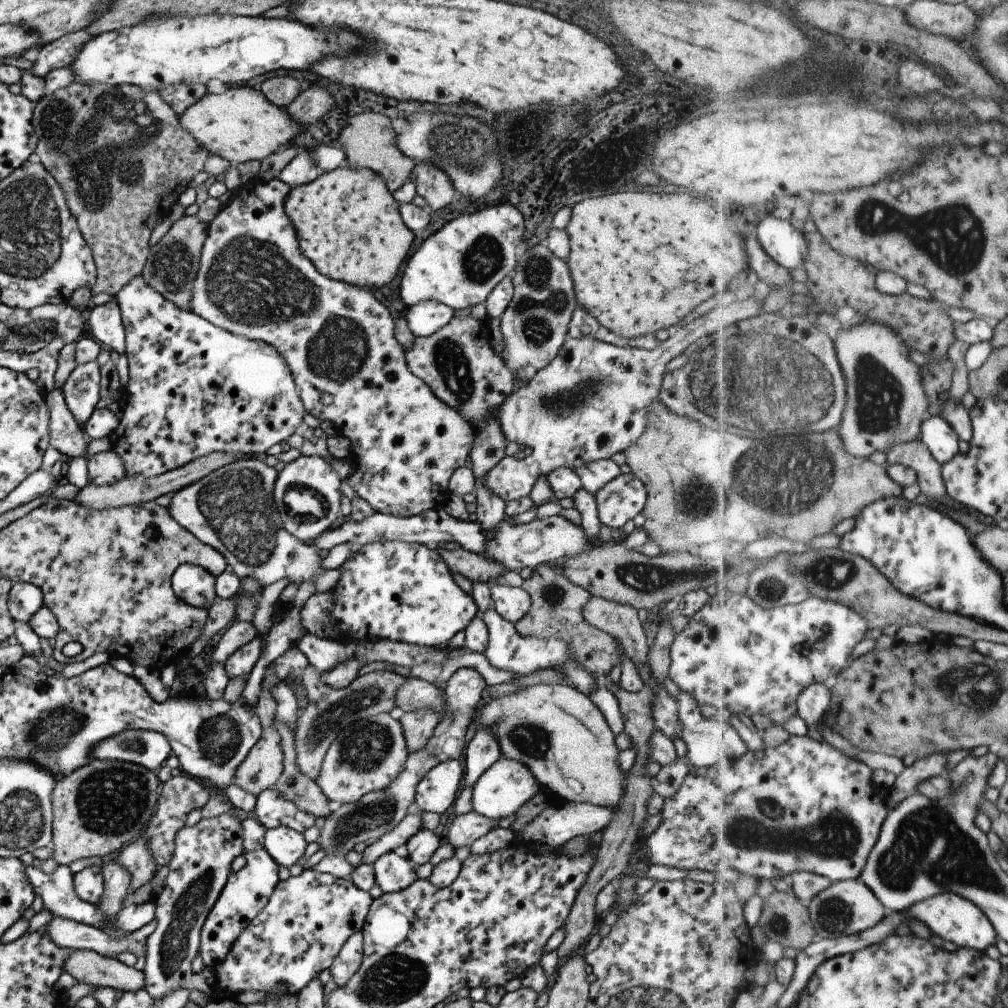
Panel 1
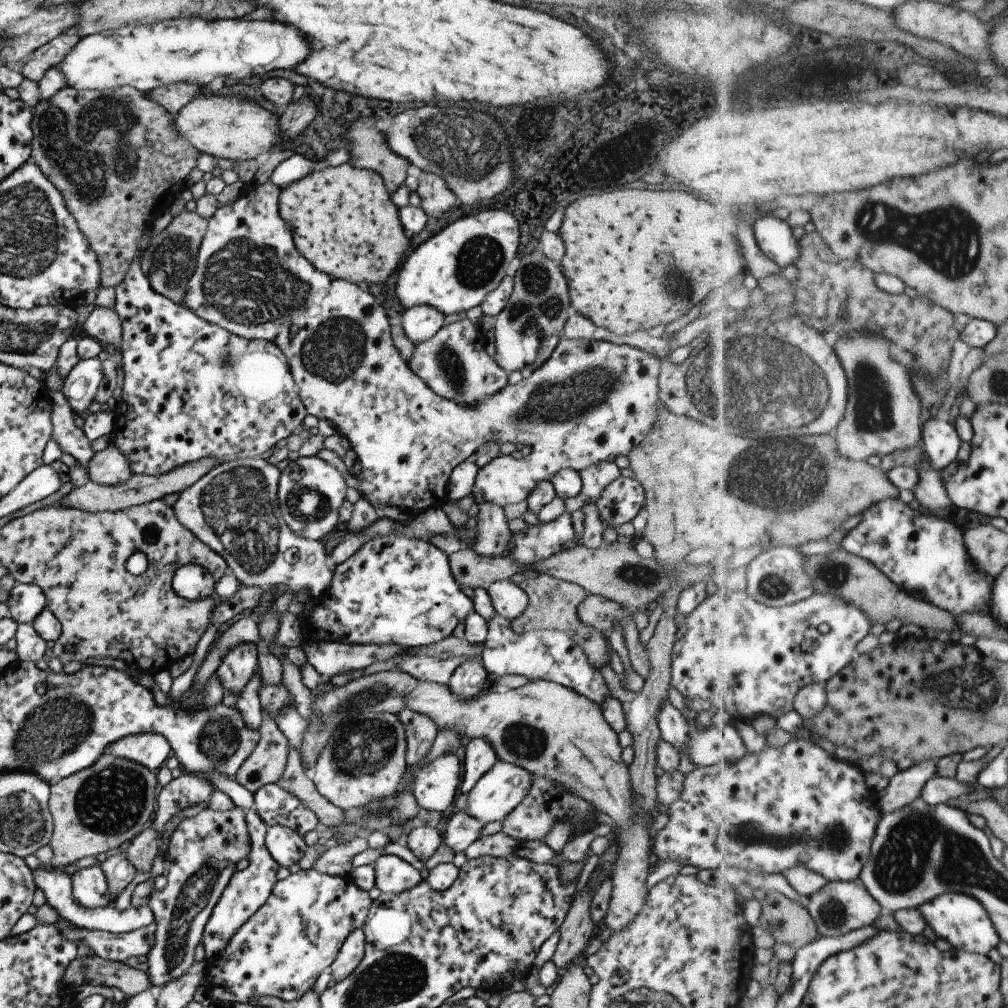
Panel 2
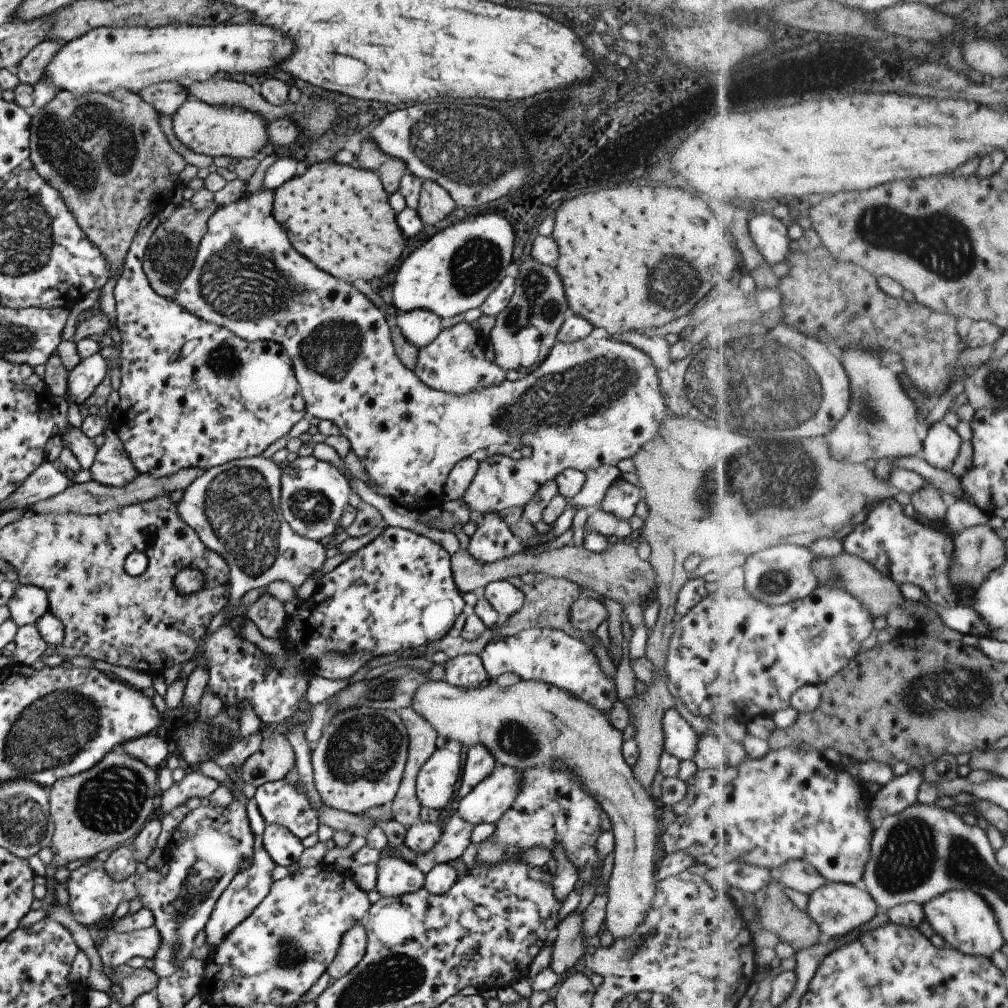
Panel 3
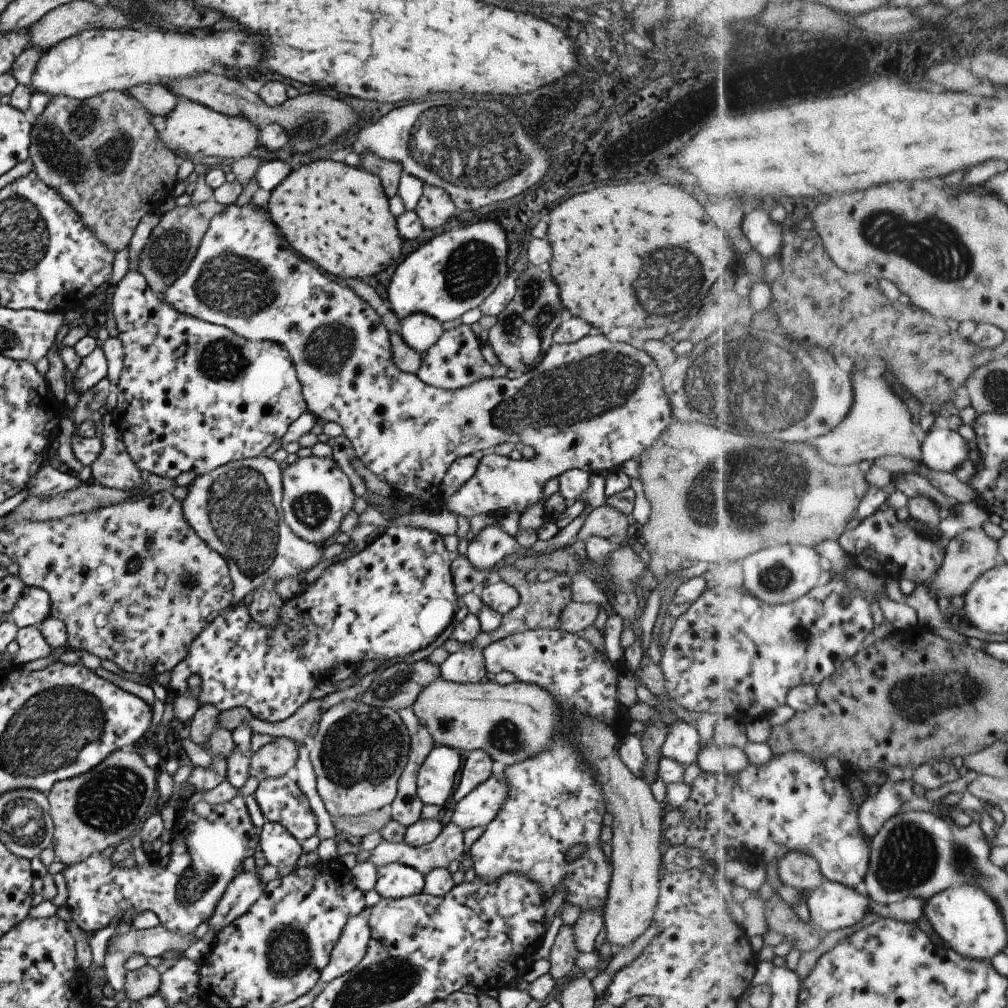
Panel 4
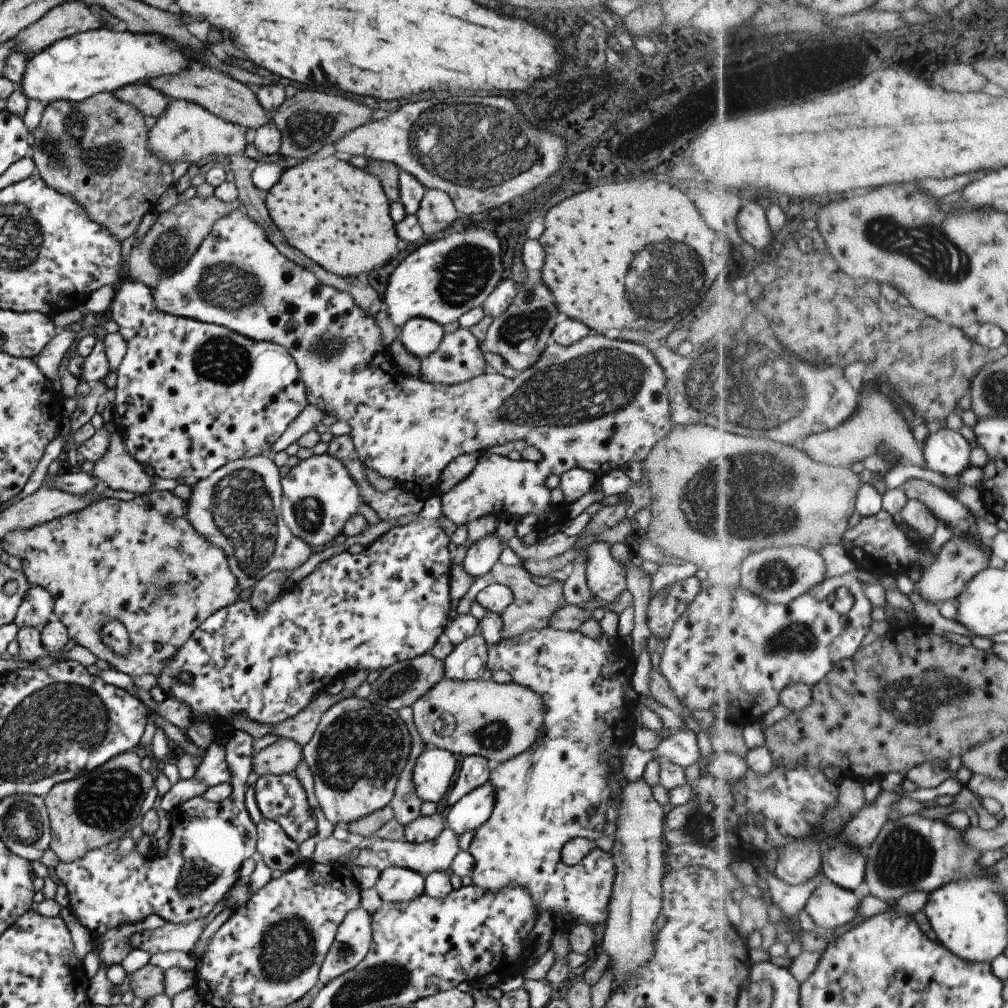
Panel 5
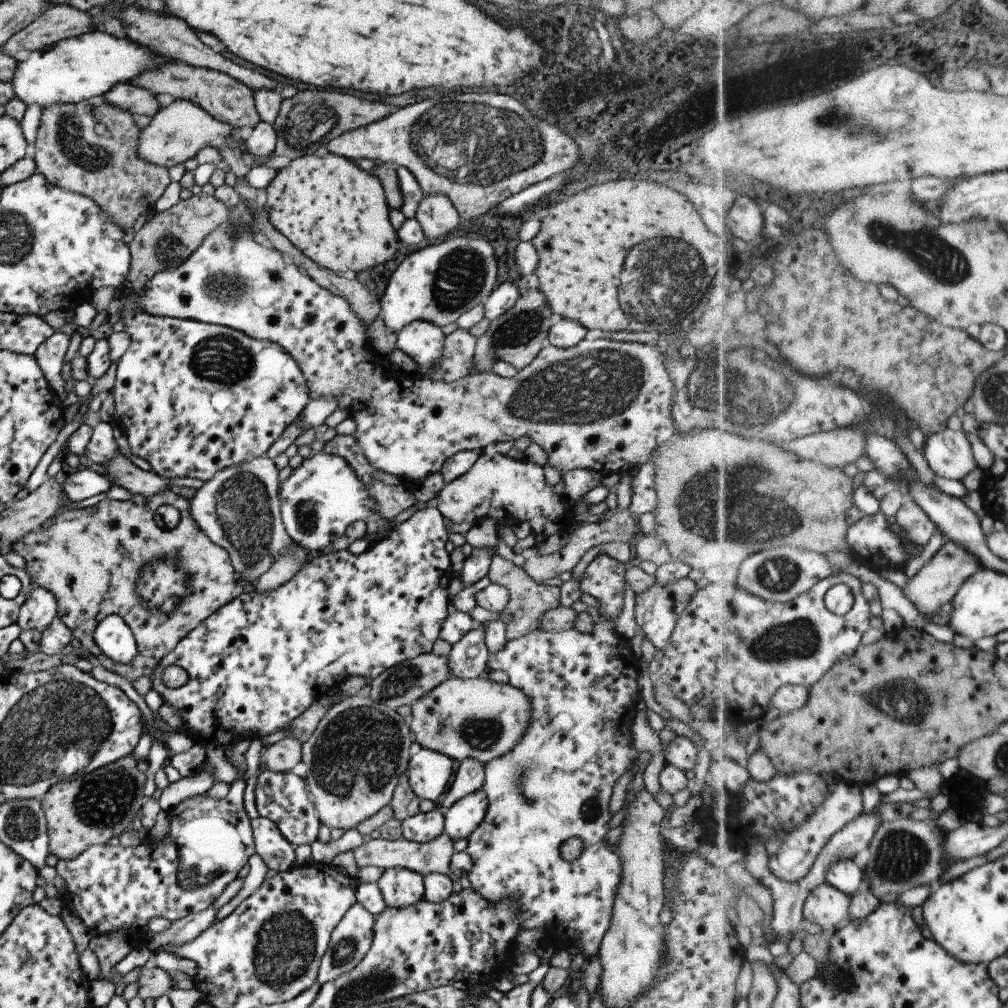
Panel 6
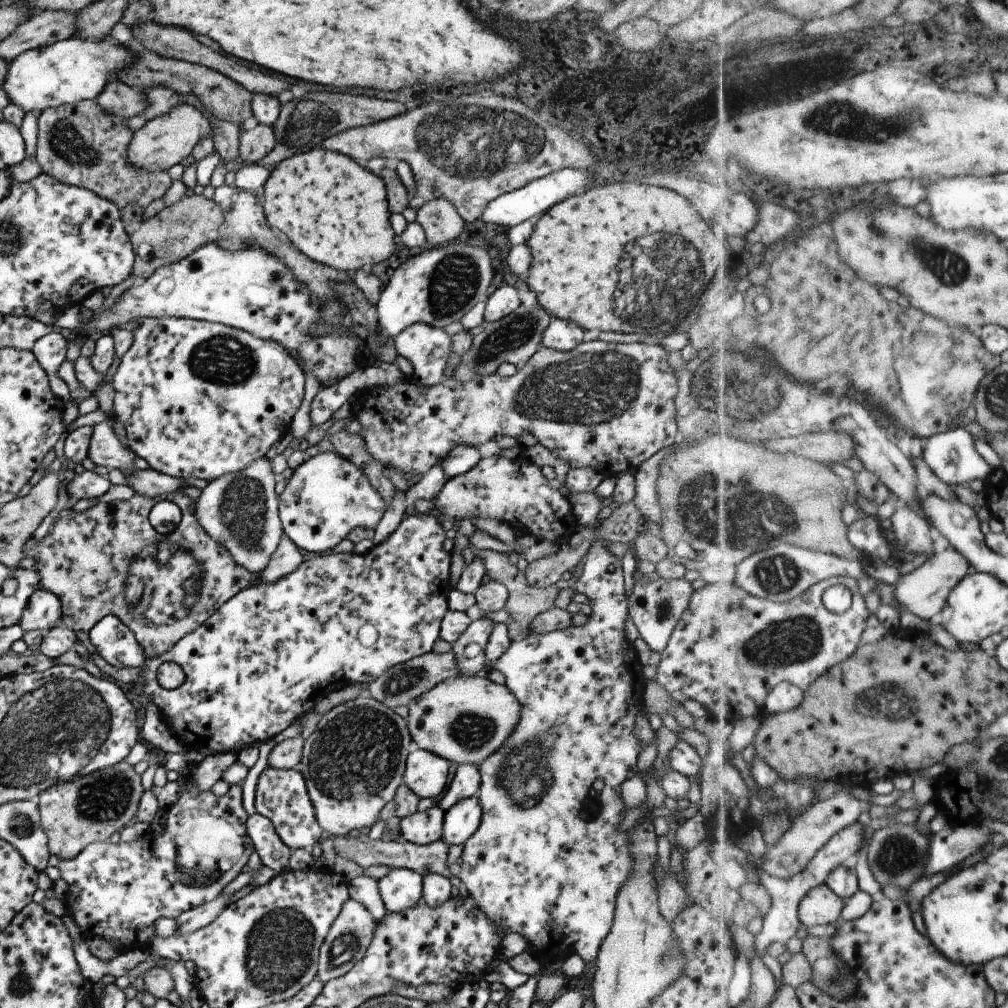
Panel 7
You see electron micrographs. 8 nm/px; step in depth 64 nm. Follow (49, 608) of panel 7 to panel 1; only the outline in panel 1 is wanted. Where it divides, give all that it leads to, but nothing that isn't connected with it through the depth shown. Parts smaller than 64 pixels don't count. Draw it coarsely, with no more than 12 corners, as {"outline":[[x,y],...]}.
{"outline":[[13,582],[6,600],[15,623],[27,623],[43,604],[39,588]]}

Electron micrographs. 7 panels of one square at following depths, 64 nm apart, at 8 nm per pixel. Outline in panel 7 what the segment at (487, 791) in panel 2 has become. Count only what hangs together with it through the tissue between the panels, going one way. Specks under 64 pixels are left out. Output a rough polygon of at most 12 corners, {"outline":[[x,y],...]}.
{"outline":[[476,795],[444,811],[441,839],[464,844],[481,813]]}

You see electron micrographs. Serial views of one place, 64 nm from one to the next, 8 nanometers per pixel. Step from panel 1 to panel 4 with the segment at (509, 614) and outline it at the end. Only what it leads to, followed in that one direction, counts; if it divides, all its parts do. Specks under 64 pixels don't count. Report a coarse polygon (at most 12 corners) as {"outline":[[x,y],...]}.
{"outline":[[499,578],[476,593],[501,616],[519,602],[517,591]]}

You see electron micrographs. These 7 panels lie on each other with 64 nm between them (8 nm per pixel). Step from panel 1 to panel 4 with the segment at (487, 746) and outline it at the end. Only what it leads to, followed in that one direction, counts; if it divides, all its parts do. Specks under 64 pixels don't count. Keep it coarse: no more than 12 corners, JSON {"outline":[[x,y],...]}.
{"outline":[[481,749],[469,751],[451,798],[457,802],[491,776]]}

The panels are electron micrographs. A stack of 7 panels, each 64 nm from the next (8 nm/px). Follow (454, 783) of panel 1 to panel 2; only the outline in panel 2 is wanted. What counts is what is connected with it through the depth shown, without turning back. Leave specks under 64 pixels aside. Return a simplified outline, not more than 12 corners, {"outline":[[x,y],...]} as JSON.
{"outline":[[445,753],[416,772],[417,806],[440,813],[455,798],[462,774]]}

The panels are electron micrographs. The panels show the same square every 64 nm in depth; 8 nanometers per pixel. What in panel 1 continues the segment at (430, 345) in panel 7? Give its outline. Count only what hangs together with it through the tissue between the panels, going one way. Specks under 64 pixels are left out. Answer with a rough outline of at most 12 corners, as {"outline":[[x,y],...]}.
{"outline":[[436,300],[405,309],[407,328],[426,337],[447,324],[453,309]]}

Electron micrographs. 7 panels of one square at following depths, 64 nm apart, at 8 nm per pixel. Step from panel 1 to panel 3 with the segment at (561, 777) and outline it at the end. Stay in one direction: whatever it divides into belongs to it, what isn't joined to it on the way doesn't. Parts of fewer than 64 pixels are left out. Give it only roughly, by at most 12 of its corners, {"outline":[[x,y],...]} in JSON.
{"outline":[[427,680],[409,707],[501,766],[564,765],[610,820],[605,928],[652,903],[661,808],[621,731],[543,681]]}

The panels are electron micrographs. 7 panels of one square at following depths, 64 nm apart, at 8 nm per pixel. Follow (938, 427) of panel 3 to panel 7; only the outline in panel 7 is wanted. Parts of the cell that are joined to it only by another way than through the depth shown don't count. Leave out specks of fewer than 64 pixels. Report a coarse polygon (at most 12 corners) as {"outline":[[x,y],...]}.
{"outline":[[965,428],[928,438],[925,464],[949,485],[987,482],[983,460]]}

